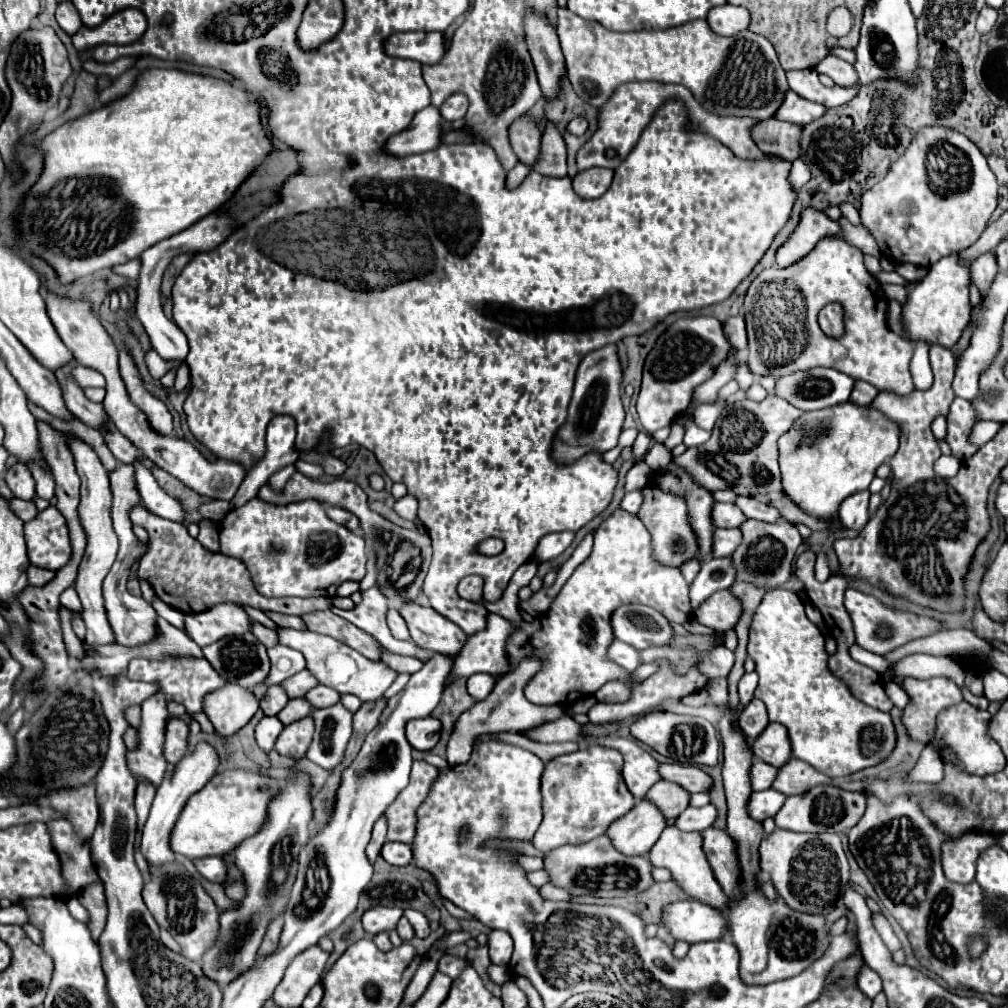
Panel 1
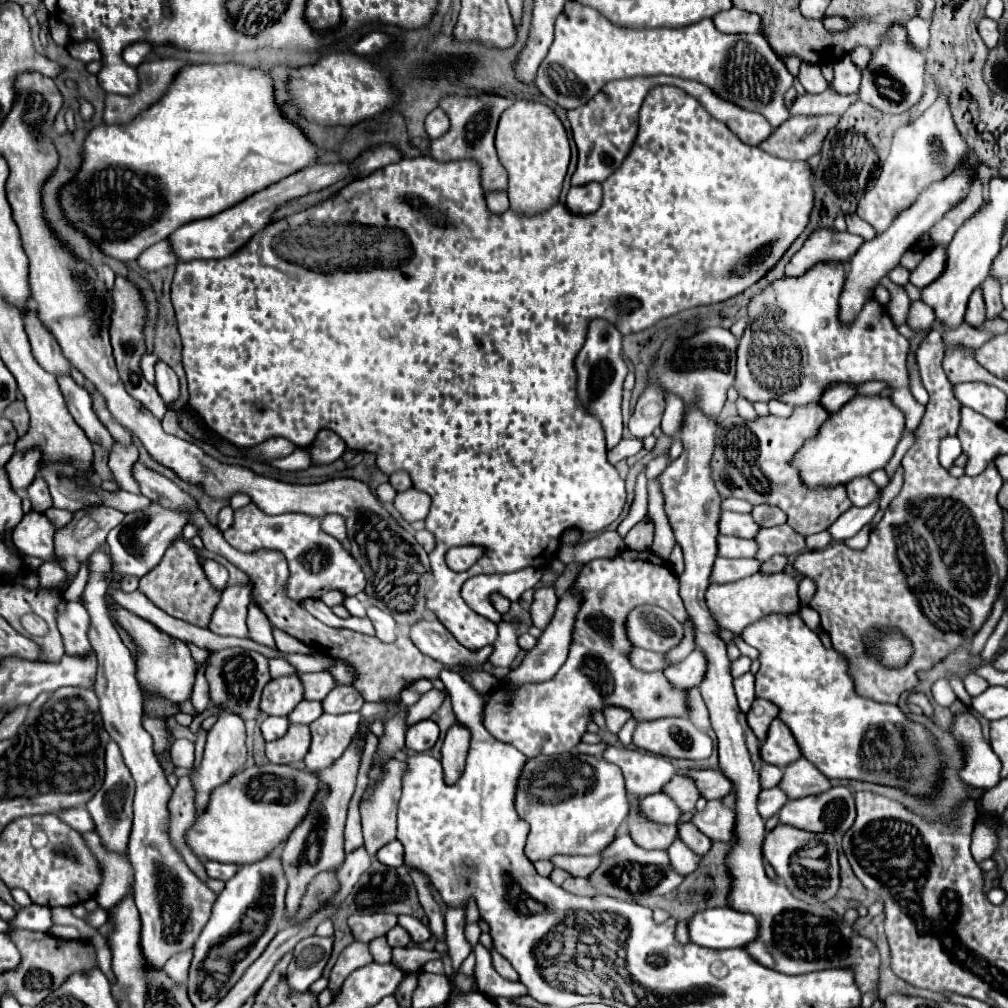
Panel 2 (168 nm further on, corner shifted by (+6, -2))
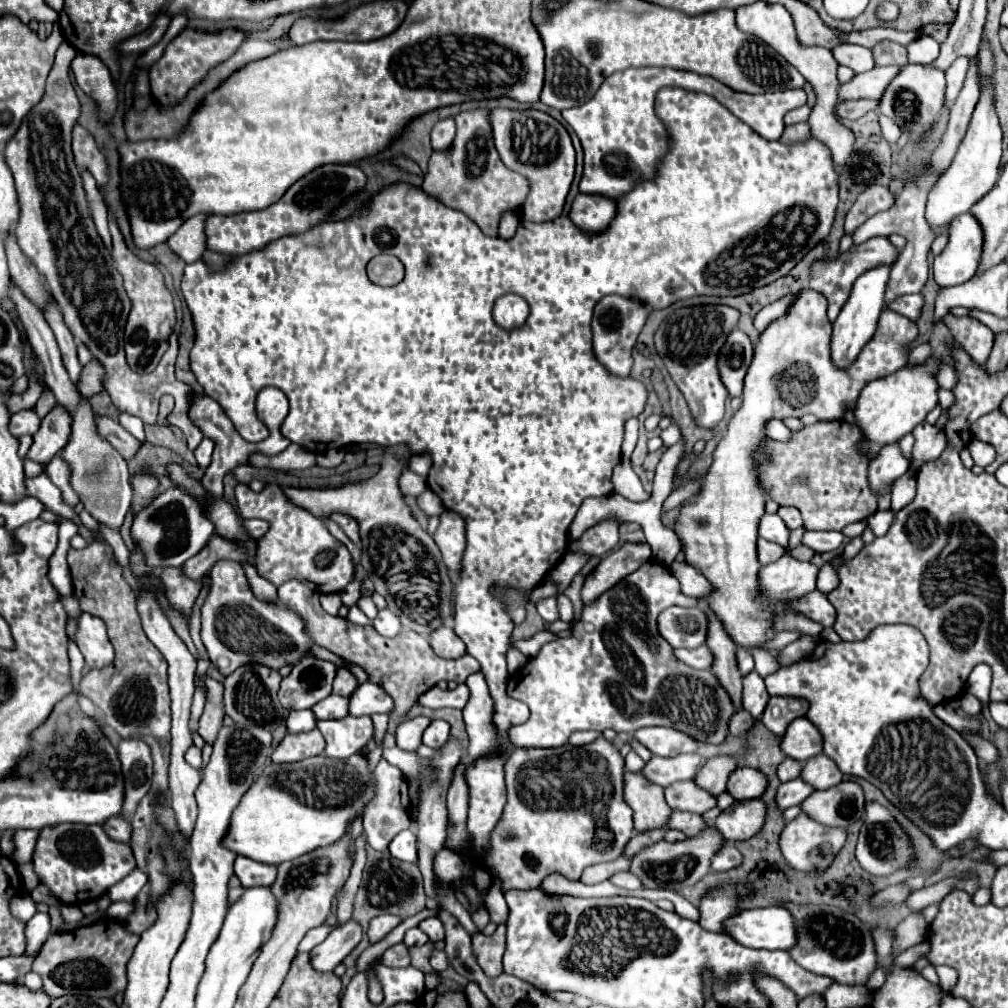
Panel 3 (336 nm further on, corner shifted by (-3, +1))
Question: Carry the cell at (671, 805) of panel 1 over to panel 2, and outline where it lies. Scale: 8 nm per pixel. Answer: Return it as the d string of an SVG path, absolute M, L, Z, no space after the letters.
M676 774L662 792L668 792L668 796L672 796L672 800L676 800L676 804L680 804L682 812L690 812L694 810L698 798L700 798L700 790L696 788L696 782L690 776L682 776Z

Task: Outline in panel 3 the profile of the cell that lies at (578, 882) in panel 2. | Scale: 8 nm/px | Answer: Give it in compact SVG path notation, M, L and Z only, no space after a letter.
M621 871L621 873L615 873L615 877L613 879L609 879L613 885L617 885L617 887L621 887L621 889L641 889L641 881L637 879L637 877L633 877L633 875L629 875L629 873L625 873L625 871Z

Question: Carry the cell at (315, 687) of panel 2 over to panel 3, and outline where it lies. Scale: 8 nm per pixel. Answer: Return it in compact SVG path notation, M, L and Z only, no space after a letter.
M345 667L337 669L337 679L333 679L333 695L341 695L341 697L349 697L355 689L357 689L357 679L353 677L353 673Z

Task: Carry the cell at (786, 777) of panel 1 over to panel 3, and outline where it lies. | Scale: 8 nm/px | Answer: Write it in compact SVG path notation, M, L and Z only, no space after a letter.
M823 753L821 755L815 755L811 757L803 769L801 769L801 779L805 783L809 783L813 789L829 789L829 787L835 787L837 783L841 783L843 775L841 771L837 769L837 765L825 757Z

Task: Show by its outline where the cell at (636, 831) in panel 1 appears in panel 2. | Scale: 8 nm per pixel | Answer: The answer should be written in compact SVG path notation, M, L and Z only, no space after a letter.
M664 792L646 796L640 806L642 806L642 812L646 814L646 818L650 818L652 822L658 822L658 824L676 824L682 816L682 810Z

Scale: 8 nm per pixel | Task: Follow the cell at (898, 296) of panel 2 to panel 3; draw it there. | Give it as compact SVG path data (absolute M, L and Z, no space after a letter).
M945 315L941 323L947 325L953 339L959 345L963 345L963 349L973 357L973 361L977 363L987 361L995 337L987 325L971 317L953 317L953 315Z

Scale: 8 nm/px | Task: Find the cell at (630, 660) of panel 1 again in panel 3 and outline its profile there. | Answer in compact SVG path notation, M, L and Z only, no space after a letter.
M705 645L697 649L675 649L675 657L693 669L709 669L713 661L713 655Z

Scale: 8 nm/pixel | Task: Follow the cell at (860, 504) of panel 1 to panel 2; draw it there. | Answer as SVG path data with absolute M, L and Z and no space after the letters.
M860 476L852 482L848 482L846 488L848 488L848 498L852 500L854 506L868 506L880 494L880 488L872 482L870 476Z

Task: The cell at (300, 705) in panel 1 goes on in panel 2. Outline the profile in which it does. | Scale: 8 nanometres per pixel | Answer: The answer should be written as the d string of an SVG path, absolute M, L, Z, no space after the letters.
M302 700L288 718L290 718L292 724L312 724L312 722L318 720L322 714L324 714L324 708L322 708L320 702Z

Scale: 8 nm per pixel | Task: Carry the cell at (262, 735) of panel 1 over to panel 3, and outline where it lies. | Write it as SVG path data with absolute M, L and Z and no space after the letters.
M305 709L305 711L291 711L287 717L287 731L289 733L301 733L301 731L311 731L315 727L317 719L315 715Z

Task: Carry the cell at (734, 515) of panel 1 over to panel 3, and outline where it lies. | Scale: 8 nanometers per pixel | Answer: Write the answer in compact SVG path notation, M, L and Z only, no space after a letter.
M763 515L761 517L761 525L757 527L757 533L759 537L767 539L767 541L773 541L773 543L779 543L779 545L787 545L787 537L789 537L789 531L783 523L783 519L779 515Z

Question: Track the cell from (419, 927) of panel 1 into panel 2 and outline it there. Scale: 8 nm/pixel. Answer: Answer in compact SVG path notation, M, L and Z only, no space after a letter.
M400 916L400 918L398 918L398 924L410 934L412 942L416 942L416 944L422 944L422 942L426 942L426 940L432 936L430 928L428 928L426 924L422 924L418 918L412 918L412 916Z

